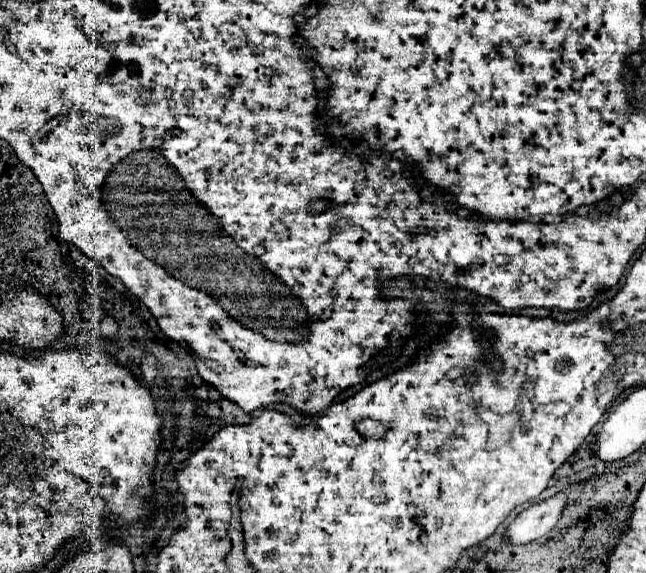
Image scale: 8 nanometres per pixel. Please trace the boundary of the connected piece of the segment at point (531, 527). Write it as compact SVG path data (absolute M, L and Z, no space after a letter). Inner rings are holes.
M564 490L552 498L546 498L530 506L508 526L504 536L514 544L526 544L548 534L558 524L566 504L568 504L568 492Z

